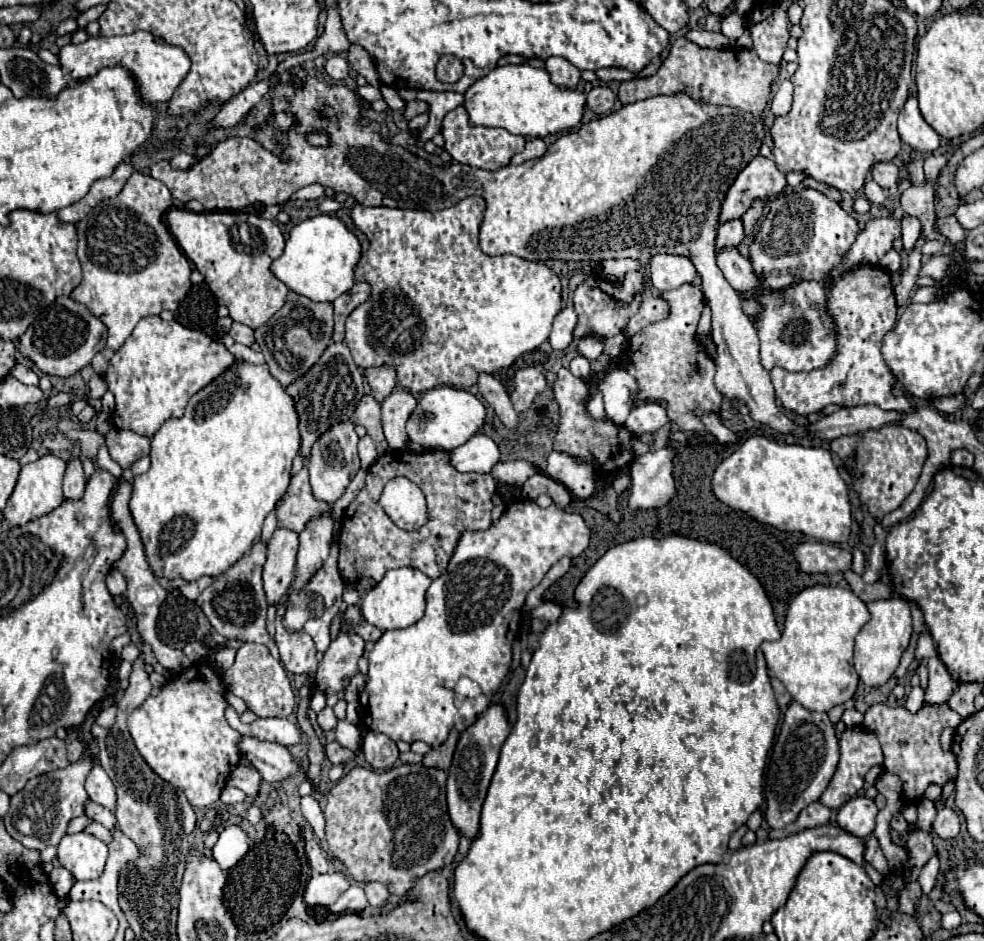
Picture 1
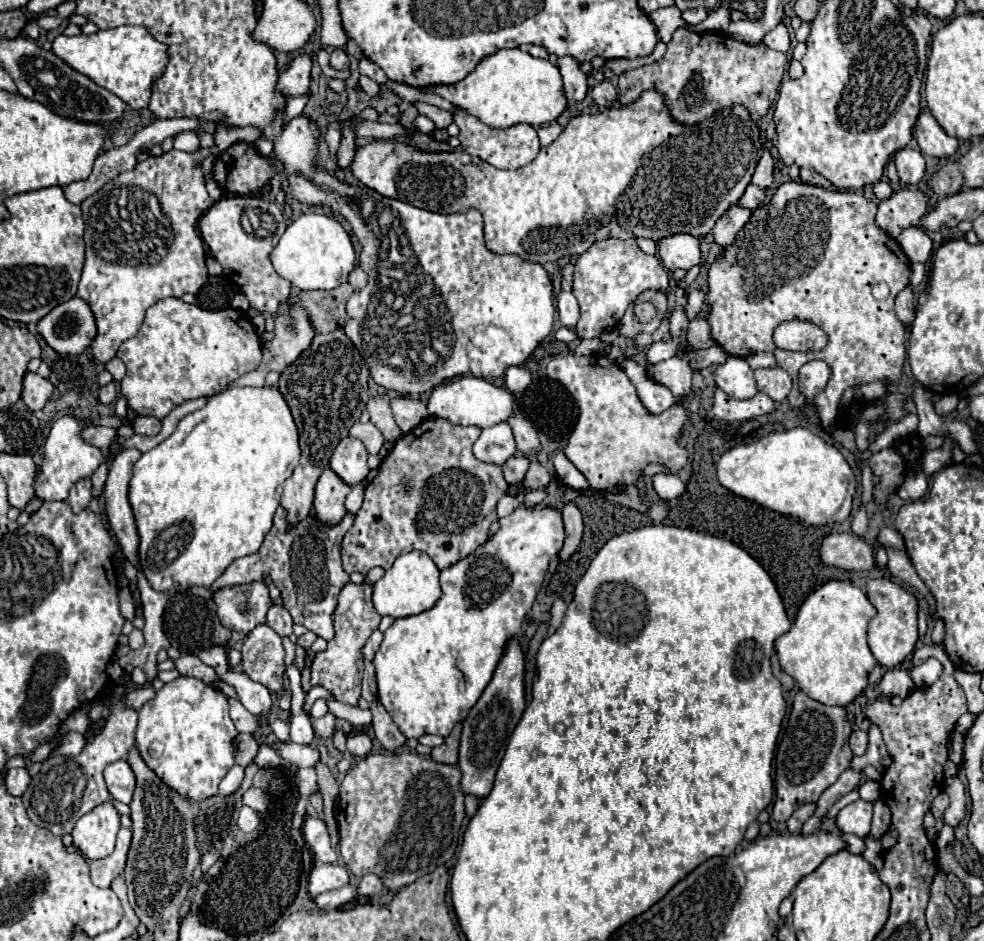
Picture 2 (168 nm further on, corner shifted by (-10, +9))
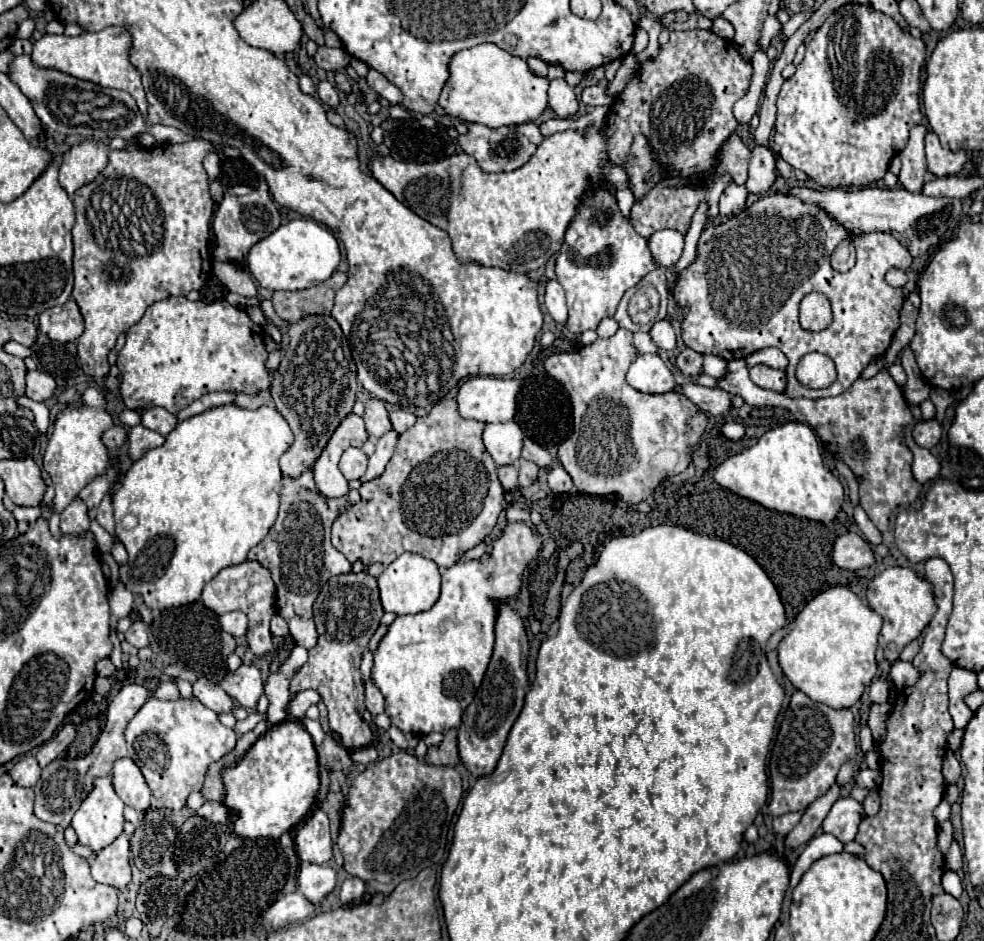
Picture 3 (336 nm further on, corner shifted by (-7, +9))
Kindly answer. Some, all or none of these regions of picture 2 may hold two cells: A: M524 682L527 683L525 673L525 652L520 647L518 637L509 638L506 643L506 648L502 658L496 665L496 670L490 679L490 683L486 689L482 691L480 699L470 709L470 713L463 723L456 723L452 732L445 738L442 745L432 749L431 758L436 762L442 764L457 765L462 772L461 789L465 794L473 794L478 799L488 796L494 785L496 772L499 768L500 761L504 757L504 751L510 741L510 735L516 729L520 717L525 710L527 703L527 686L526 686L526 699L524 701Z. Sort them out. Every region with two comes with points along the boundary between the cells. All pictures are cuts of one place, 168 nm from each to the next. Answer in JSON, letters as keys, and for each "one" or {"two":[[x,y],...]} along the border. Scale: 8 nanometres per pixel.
{"A":{"two":[[463,723],[458,743],[457,765]]}}

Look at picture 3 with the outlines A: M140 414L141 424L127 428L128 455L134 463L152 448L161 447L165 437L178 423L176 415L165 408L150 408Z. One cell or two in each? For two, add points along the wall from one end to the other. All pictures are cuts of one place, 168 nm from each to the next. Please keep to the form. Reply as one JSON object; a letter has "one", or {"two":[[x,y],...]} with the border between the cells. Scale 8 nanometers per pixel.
{"A":{"two":[[140,424],[160,433],[164,437]]}}

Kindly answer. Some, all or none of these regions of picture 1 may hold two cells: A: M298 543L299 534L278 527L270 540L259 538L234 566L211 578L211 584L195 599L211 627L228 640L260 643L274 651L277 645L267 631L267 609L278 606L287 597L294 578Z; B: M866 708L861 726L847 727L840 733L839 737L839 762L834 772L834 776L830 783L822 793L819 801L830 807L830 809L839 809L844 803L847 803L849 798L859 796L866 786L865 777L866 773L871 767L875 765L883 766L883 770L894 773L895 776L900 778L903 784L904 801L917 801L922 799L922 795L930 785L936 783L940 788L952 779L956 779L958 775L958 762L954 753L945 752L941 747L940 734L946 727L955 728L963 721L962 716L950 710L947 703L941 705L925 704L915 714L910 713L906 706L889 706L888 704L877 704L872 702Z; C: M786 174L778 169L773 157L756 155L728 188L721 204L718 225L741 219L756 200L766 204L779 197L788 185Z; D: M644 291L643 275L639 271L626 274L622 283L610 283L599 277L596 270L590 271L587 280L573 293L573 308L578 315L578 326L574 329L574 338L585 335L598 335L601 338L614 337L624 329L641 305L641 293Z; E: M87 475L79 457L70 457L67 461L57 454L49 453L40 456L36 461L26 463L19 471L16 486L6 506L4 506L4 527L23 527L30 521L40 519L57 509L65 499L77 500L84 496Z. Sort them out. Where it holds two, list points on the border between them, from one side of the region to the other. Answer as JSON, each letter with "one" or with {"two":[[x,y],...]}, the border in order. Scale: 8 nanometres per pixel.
{"A":{"two":[[269,540],[261,573],[262,588],[269,605]]},"B":{"two":[[862,726],[876,736],[881,748],[883,765]]},"C":"one","D":"one","E":{"two":[[66,461],[62,477],[62,492],[65,498]]}}

